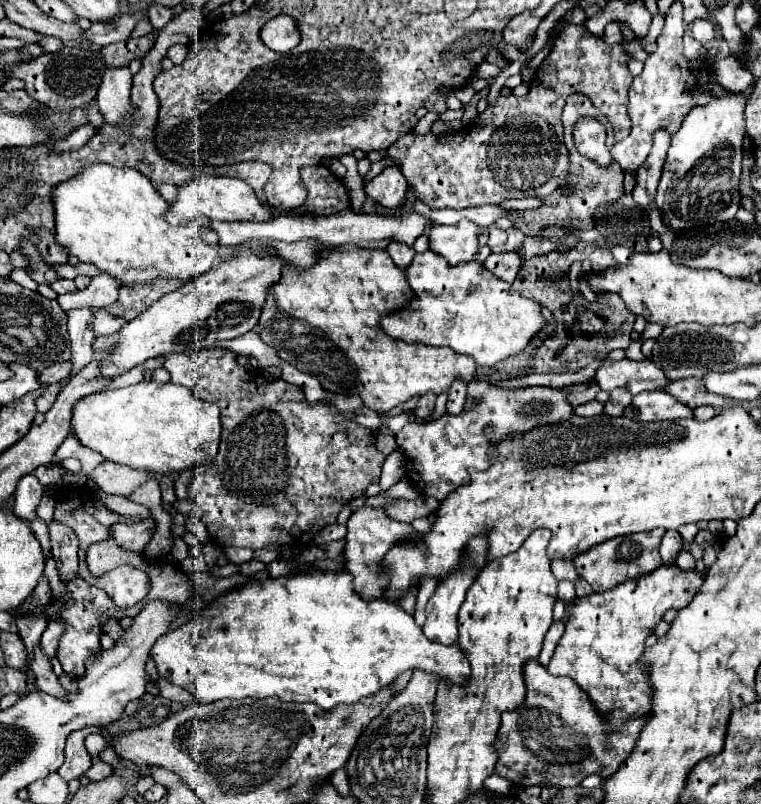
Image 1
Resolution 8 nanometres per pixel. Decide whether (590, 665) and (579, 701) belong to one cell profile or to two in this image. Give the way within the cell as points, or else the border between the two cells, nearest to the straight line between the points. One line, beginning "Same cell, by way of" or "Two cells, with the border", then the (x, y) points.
Two cells, with the border (548, 670), (552, 675), (566, 676), (573, 679), (588, 694), (594, 705), (603, 713), (603, 716), (608, 718), (608, 723), (612, 724)

